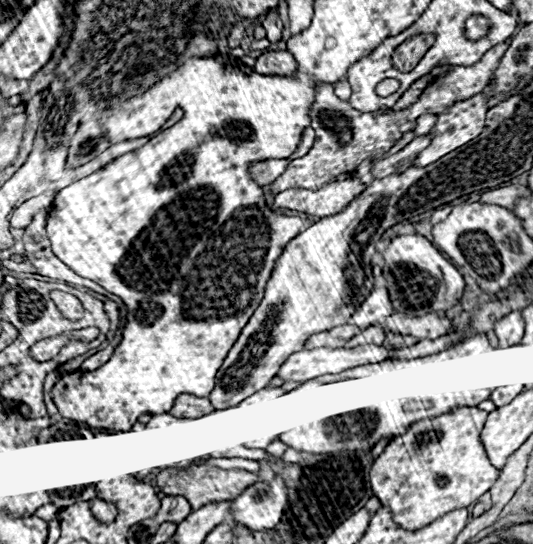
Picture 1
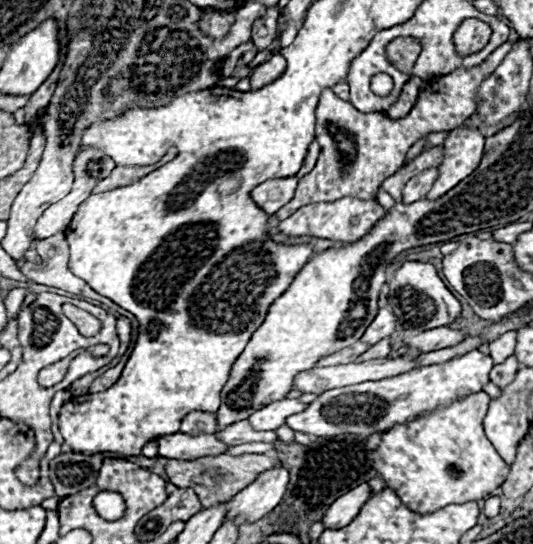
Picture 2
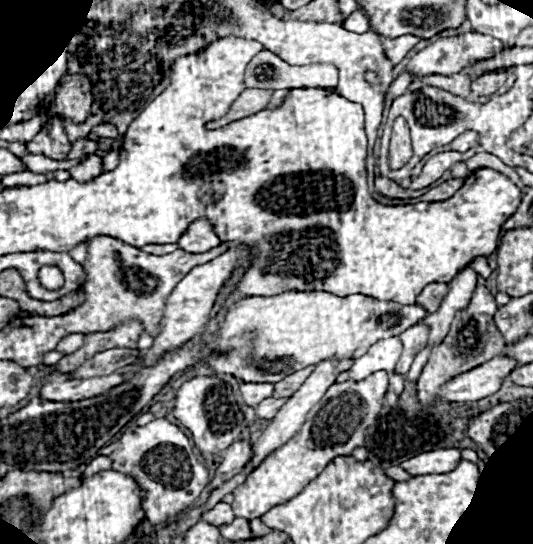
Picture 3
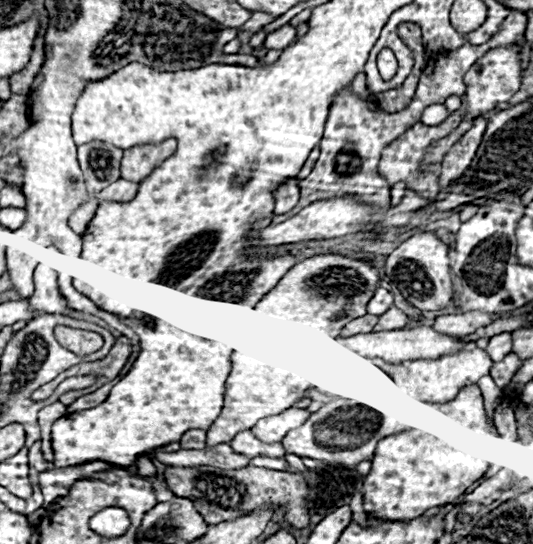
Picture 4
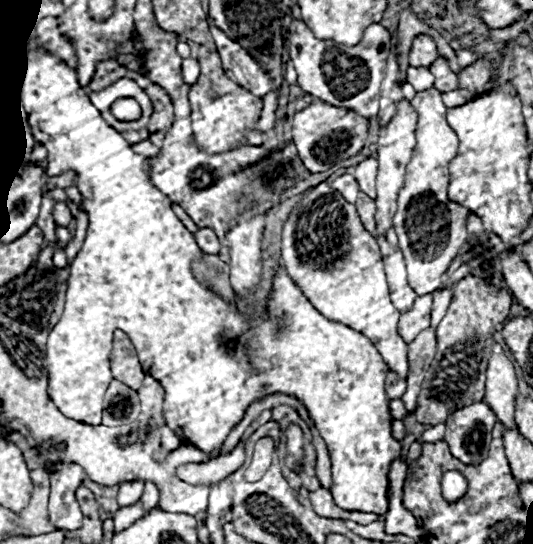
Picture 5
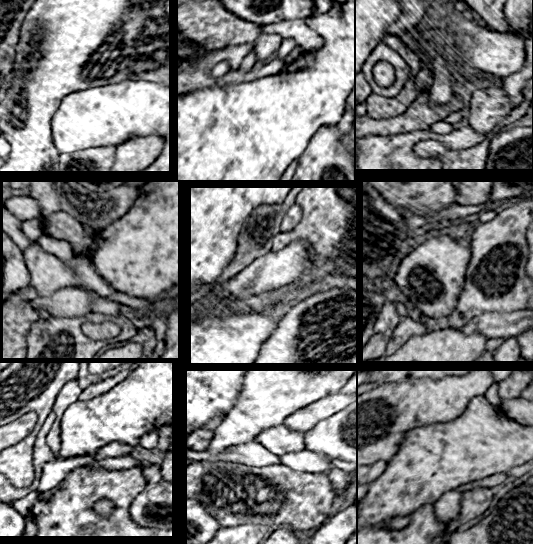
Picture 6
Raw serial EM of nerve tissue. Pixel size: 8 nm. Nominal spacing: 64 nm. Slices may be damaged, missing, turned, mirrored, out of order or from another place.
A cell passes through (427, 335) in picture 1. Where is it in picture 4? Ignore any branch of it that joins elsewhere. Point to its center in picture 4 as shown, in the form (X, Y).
(460, 325)

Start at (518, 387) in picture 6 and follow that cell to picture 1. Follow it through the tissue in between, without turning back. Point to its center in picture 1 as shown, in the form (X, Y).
(504, 394)

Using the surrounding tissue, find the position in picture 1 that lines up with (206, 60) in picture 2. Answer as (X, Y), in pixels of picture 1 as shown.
(214, 21)

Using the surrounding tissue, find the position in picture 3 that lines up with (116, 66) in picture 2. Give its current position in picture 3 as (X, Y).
(163, 32)

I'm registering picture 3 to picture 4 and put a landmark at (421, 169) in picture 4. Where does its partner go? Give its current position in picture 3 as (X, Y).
(121, 357)

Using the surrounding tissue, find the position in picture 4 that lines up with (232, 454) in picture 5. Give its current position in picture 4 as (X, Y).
(76, 310)

